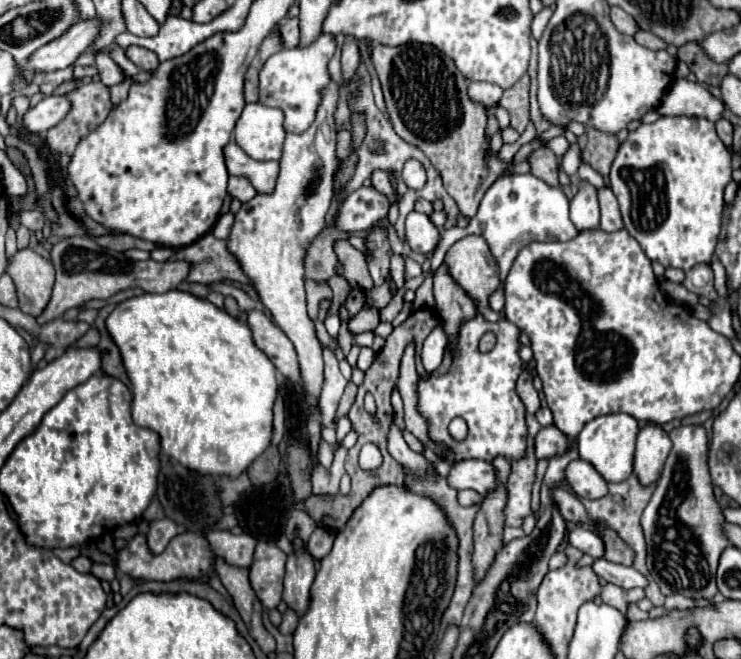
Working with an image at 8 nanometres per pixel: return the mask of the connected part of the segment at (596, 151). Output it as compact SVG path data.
M588 128L586 148L582 152L582 158L604 178L608 178L610 174L610 166L614 162L616 152L618 152L618 140L614 134L604 134L594 128Z

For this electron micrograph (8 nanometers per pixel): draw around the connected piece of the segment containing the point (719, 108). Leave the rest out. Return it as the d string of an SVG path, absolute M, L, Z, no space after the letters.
M678 78L670 86L670 92L662 96L662 104L656 112L662 116L698 116L710 122L718 122L724 112L724 102L712 96L698 82Z

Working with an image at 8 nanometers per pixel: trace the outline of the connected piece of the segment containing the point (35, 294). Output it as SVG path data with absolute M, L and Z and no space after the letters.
M24 248L10 258L6 274L14 280L20 310L24 314L38 316L52 294L54 266L34 250Z

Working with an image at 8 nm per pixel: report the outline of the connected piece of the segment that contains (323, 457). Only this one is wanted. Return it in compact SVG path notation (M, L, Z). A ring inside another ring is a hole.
M322 440L320 450L318 450L318 460L320 460L320 464L322 464L326 470L332 466L332 460L334 460L334 454L332 454L332 452L334 452L334 448Z

